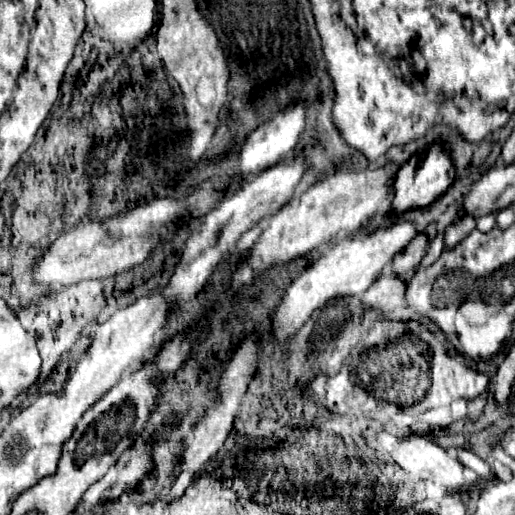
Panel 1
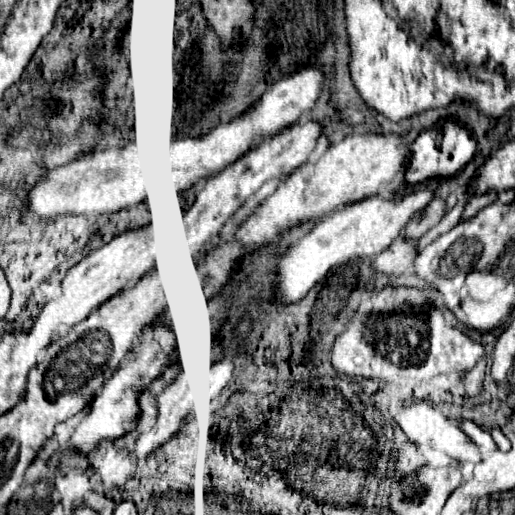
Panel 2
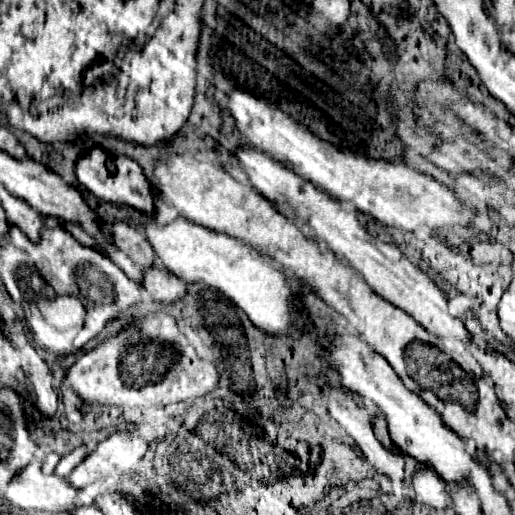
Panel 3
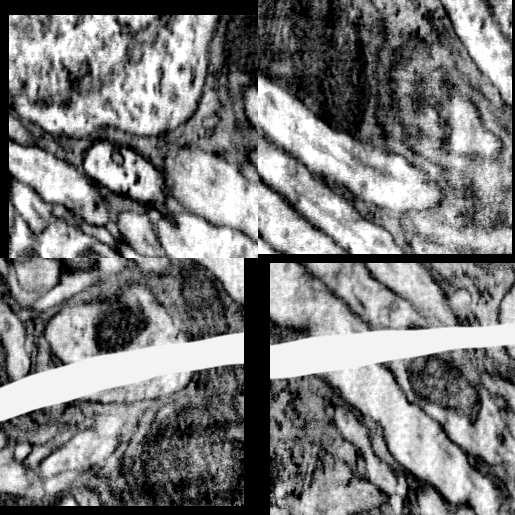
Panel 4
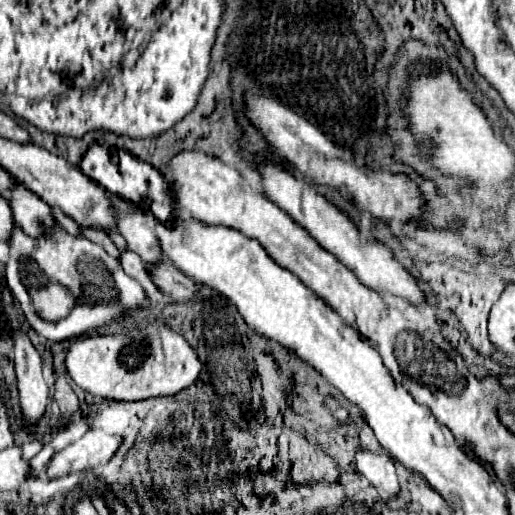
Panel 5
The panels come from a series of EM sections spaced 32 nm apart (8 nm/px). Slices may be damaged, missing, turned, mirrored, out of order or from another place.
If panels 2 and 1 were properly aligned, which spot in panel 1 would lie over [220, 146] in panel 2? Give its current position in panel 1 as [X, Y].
[198, 201]

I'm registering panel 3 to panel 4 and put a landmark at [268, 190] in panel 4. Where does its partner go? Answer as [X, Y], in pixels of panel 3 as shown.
[278, 213]

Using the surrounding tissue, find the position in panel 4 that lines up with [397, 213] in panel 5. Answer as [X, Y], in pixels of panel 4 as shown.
[392, 199]

